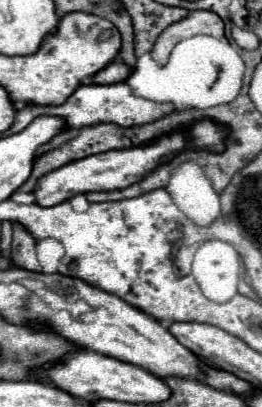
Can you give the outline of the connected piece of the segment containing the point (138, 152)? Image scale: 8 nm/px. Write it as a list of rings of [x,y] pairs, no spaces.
[[[177,132],[177,136],[165,136],[165,140],[157,140],[157,144],[149,144],[149,148],[127,148],[127,150],[113,150],[113,152],[103,152],[97,156],[87,156],[83,160],[75,160],[73,164],[65,164],[43,178],[39,178],[33,196],[37,206],[57,206],[75,194],[85,194],[85,192],[99,192],[99,190],[117,190],[117,188],[127,188],[141,180],[145,172],[153,172],[157,164],[167,162],[173,158],[181,148],[185,148],[185,136]]]

